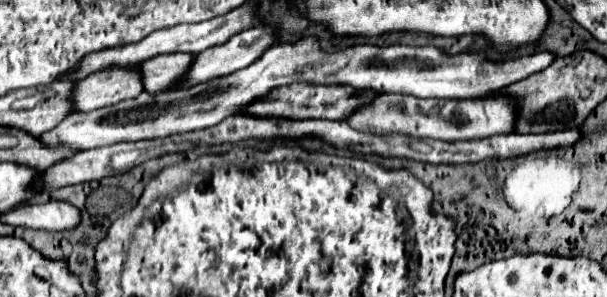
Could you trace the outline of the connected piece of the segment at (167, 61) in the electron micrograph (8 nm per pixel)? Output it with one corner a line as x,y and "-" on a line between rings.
192,53
156,55
154,59
144,61
140,65
140,71
144,73
144,89
148,93
162,93
176,87
192,67
192,61

